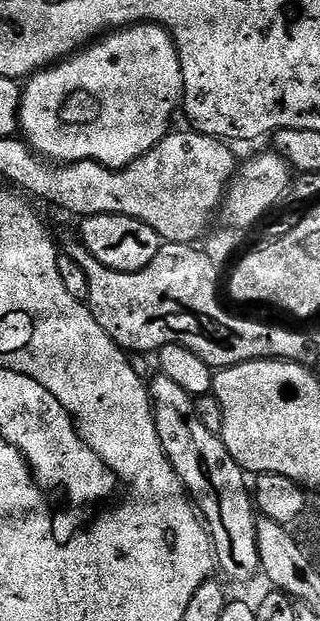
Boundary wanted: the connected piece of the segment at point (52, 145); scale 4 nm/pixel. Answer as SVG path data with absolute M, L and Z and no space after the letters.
M139 22L36 72L22 93L19 126L40 156L60 165L95 160L106 168L128 168L172 131L171 119L183 102L179 47L158 22Z

